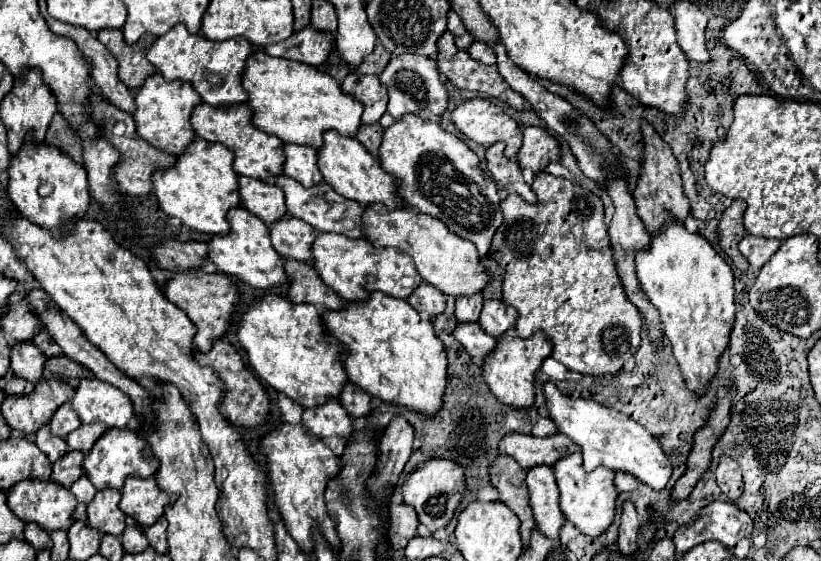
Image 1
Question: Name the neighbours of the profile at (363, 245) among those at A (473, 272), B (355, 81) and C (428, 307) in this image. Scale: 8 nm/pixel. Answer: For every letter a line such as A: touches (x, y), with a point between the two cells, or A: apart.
A: touches (397, 251)
B: apart
C: touches (414, 290)

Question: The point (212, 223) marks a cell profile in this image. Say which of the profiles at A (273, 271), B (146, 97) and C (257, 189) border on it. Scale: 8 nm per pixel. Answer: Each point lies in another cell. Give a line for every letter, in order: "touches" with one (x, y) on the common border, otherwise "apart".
A: touches (228, 221)
B: touches (186, 148)
C: touches (239, 191)

